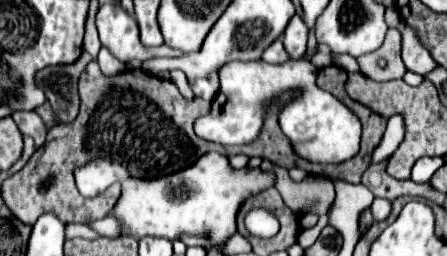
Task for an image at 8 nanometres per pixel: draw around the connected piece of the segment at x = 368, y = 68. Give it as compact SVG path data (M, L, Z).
M388 28L388 34L386 34L382 48L358 58L362 74L366 74L368 78L372 78L376 82L402 78L406 72L406 66L400 58L400 50L402 50L400 30Z

